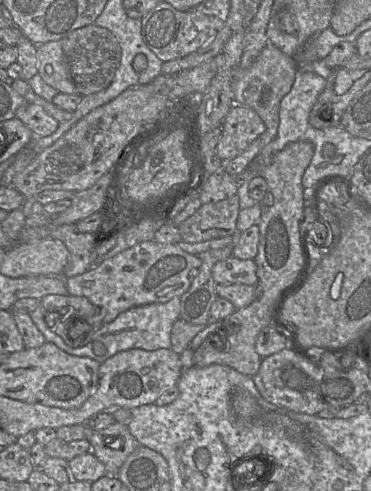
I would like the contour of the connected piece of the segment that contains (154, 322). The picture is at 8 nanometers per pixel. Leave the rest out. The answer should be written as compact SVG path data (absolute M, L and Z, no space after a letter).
M174 297L166 303L153 303L130 308L122 312L112 322L103 324L93 335L91 341L80 348L70 347L59 335L50 330L45 321L46 312L40 305L29 314L33 323L45 337L46 342L56 345L70 355L90 358L101 364L120 351L130 349L143 349L146 351L161 348L171 349L171 330L173 324L179 319L180 297Z

